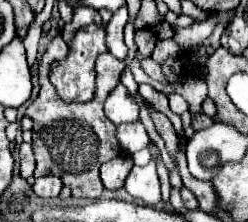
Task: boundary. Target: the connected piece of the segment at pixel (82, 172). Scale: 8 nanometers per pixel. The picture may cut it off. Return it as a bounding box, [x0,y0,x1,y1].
[26,36,126,198]

